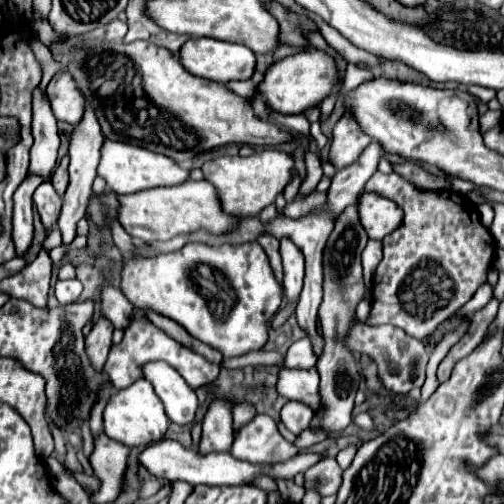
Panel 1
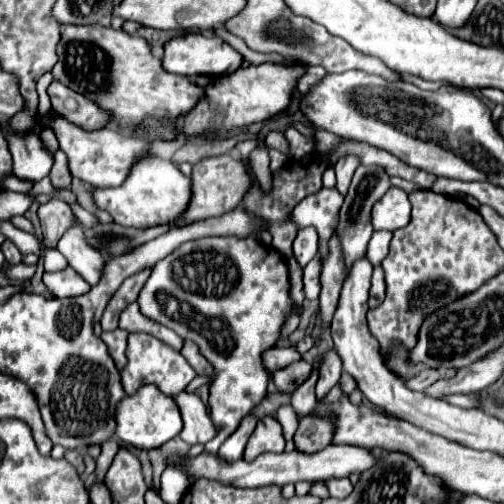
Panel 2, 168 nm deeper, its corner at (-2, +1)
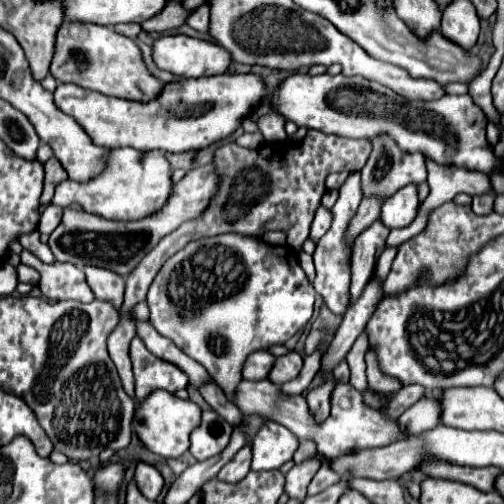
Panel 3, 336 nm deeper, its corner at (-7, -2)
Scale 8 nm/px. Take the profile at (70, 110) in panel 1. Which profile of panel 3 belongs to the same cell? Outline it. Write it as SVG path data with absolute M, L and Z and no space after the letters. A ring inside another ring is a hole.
M212 75L198 79L182 79L166 83L158 97L148 103L128 101L108 95L98 95L74 83L58 83L54 91L56 107L74 117L76 123L88 133L94 145L134 147L138 151L162 149L168 153L180 153L190 149L208 147L240 127L240 121L262 101L264 83L258 75Z

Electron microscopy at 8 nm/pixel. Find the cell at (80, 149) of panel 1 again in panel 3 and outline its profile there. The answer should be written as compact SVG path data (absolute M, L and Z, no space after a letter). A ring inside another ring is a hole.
M84 267L88 285L96 299L108 301L114 305L116 311L120 311L124 301L124 279L112 271L104 271L100 267Z

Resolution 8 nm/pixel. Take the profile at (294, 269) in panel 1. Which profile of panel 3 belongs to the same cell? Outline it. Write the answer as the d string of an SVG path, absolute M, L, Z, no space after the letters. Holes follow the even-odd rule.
M320 207L320 209L316 211L316 217L314 217L314 223L312 223L310 237L312 237L314 241L318 241L318 239L330 229L330 225L332 225L332 213L330 213L330 209Z

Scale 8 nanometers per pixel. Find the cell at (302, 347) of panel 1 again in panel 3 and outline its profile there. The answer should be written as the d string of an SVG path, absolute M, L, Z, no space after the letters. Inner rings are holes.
M254 351L246 357L244 361L244 367L242 367L242 375L244 379L250 379L250 381L260 381L260 379L266 379L268 375L268 369L272 367L276 357L272 357L268 351Z

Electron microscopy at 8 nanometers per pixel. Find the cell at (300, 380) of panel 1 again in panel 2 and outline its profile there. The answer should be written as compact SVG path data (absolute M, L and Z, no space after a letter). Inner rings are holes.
M301 360L301 362L295 362L295 364L287 366L287 368L277 370L273 374L273 382L275 382L275 386L277 386L279 392L291 394L291 392L295 392L295 388L301 382L307 380L307 376L311 376L311 372L313 372L313 366L307 364L305 360Z

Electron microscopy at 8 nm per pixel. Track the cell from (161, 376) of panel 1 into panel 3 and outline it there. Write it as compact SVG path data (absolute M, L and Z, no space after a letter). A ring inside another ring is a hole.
M206 409L202 413L200 427L190 435L190 453L198 461L206 461L226 449L230 435L232 427L228 427L228 423L224 423L224 419L220 419L220 415L216 415L212 409Z

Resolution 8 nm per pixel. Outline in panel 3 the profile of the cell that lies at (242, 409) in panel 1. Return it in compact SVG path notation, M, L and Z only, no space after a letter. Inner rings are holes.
M242 447L232 457L232 461L222 467L222 471L218 473L216 479L226 481L226 483L238 483L238 481L242 481L248 475L248 471L250 471L250 459L252 459L252 449L250 447Z

